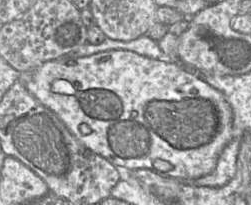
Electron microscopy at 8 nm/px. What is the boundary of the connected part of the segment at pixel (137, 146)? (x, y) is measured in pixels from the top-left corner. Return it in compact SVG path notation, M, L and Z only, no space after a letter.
M113 49L83 57L67 54L58 59L47 61L33 71L23 74L28 91L44 106L52 110L81 144L92 152L101 155L113 165L128 170L149 169L154 171L154 161L162 159L169 162L172 167L159 174L182 181L192 181L210 174L215 169L221 152L232 138L233 112L225 96L209 85L200 75L186 69L176 61L151 59L129 50Z

